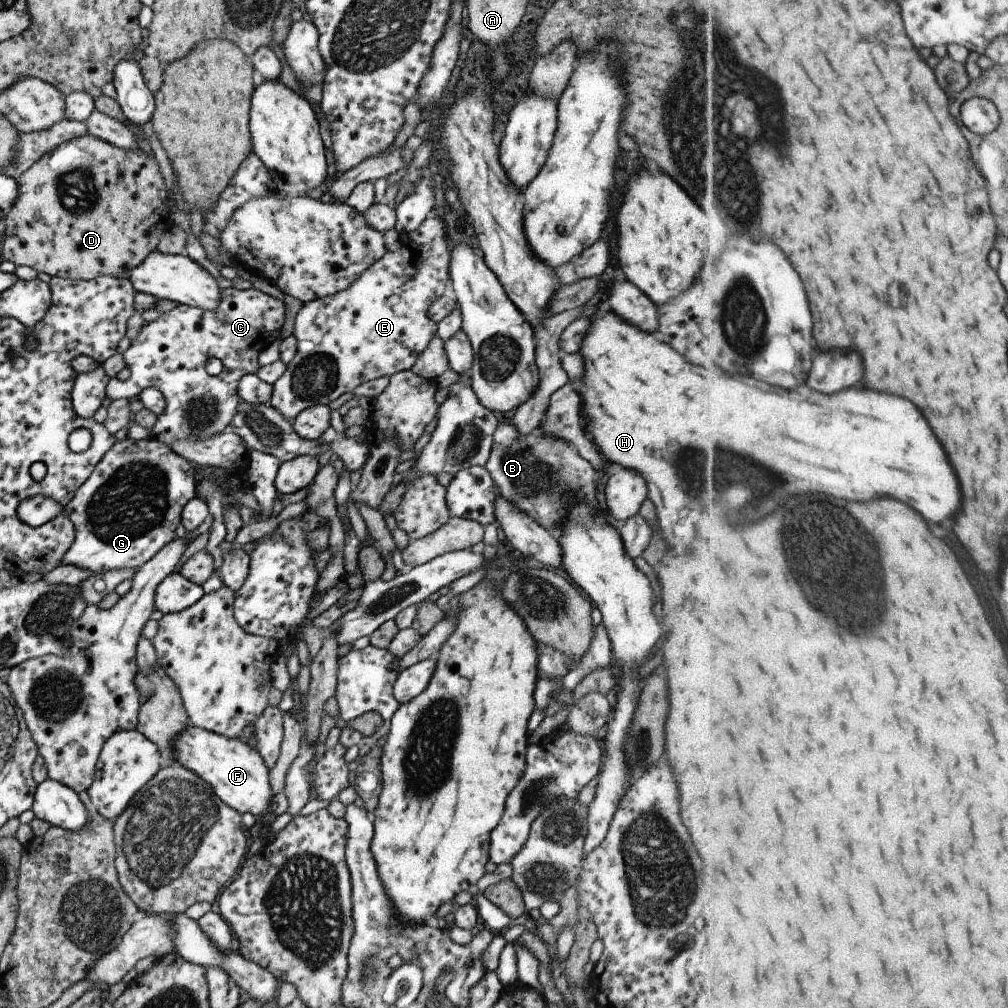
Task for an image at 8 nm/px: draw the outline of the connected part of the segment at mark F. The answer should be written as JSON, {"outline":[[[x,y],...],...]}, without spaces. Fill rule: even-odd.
{"outline":[[[190,723],[175,736],[173,760],[187,770],[205,780],[223,804],[237,810],[241,815],[250,812],[253,816],[263,816],[271,803],[268,770],[261,756],[239,738],[229,738]]]}

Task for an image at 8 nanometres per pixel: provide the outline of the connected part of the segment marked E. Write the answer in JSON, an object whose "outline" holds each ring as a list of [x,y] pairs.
{"outline":[[[427,216],[417,226],[413,239],[418,246],[416,250],[401,245],[394,252],[385,251],[343,292],[302,303],[293,324],[295,354],[286,364],[281,378],[271,385],[268,402],[285,420],[292,421],[303,409],[319,401],[328,405],[333,400],[349,396],[363,382],[410,369],[429,340],[436,336],[436,323],[427,318],[427,306],[443,294],[448,279],[449,252],[441,221]]]}

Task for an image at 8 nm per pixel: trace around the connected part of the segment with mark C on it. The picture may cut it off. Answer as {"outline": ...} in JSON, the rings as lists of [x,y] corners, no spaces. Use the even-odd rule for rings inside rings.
{"outline":[[[256,289],[235,290],[220,297],[215,310],[201,310],[193,306],[178,305],[169,312],[162,314],[142,326],[141,330],[129,347],[121,353],[125,366],[129,368],[129,378],[119,381],[110,378],[105,386],[105,396],[109,400],[119,398],[137,398],[137,394],[145,388],[157,388],[163,394],[165,407],[163,412],[155,419],[155,424],[149,430],[149,436],[159,440],[161,444],[169,446],[175,440],[187,438],[211,438],[214,434],[221,434],[235,416],[238,396],[238,384],[246,374],[256,374],[257,354],[267,346],[271,338],[280,332],[283,324],[283,303]],[[209,358],[217,358],[221,362],[221,372],[217,376],[209,376],[205,372],[205,361]]]}

